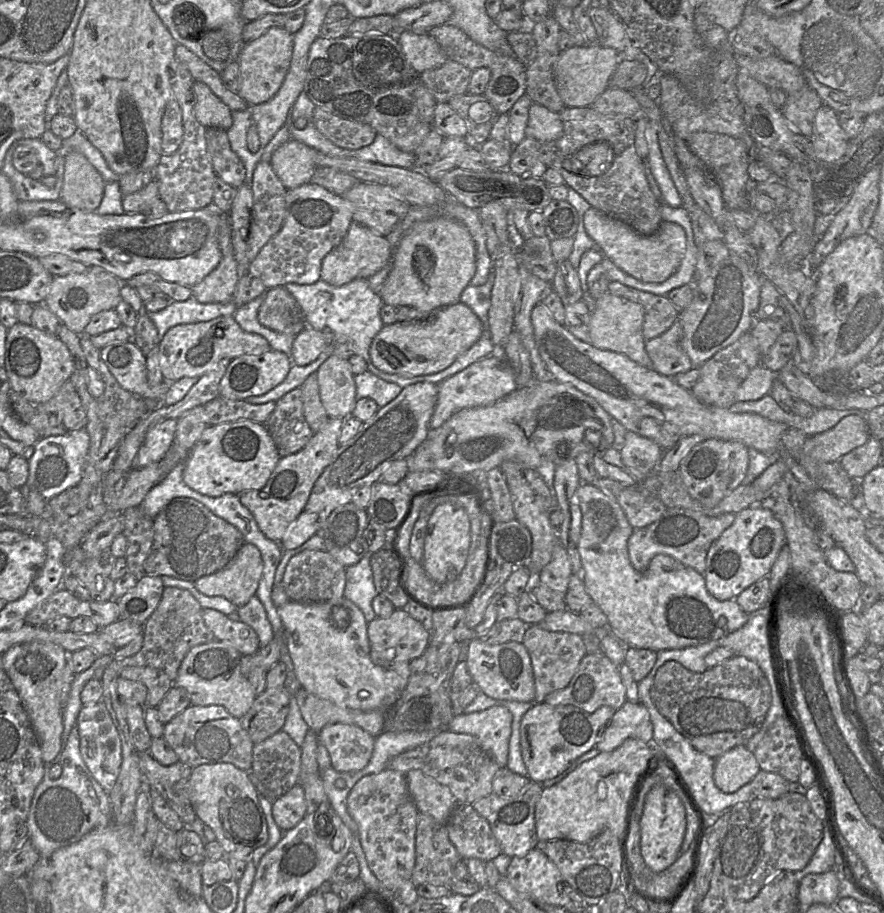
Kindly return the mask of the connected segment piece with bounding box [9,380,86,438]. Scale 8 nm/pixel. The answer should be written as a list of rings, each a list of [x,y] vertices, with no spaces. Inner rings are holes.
[[[69,380],[47,402],[29,402],[14,391],[9,393],[9,400],[18,418],[33,427],[40,438],[64,435],[86,425],[80,397]]]

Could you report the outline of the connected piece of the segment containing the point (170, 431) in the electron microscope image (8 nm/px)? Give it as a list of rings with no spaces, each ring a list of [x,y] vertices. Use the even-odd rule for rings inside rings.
[[[170,418],[149,429],[138,450],[134,468],[146,467],[165,457],[174,440],[176,424],[177,419]]]

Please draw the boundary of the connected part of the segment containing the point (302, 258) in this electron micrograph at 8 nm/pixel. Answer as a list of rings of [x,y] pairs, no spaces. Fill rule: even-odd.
[[[307,183],[288,189],[283,226],[249,264],[248,273],[259,278],[267,289],[289,283],[316,283],[321,279],[323,259],[345,237],[353,222],[353,212],[353,206],[346,198],[317,184]]]

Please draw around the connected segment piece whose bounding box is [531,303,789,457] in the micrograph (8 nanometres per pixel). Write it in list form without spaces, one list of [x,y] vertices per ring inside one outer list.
[[[538,303],[531,312],[535,342],[551,378],[571,384],[594,398],[610,416],[632,431],[670,449],[682,437],[702,435],[704,439],[739,441],[774,457],[781,450],[781,437],[787,425],[755,413],[734,413],[729,408],[710,406],[681,387],[673,377],[660,374],[630,360],[627,356],[601,350],[574,337],[566,326],[555,321],[548,308]]]

